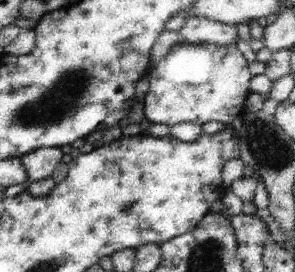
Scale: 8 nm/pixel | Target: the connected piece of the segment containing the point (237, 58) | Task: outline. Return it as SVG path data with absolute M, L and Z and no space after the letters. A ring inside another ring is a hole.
M179 42L175 44L166 56L150 71L150 86L142 102L144 103L144 123L195 123L202 126L207 121L231 124L233 119L245 113L245 99L249 95L251 73L249 61L239 52L236 43L229 45L213 45L211 43L189 44Z

